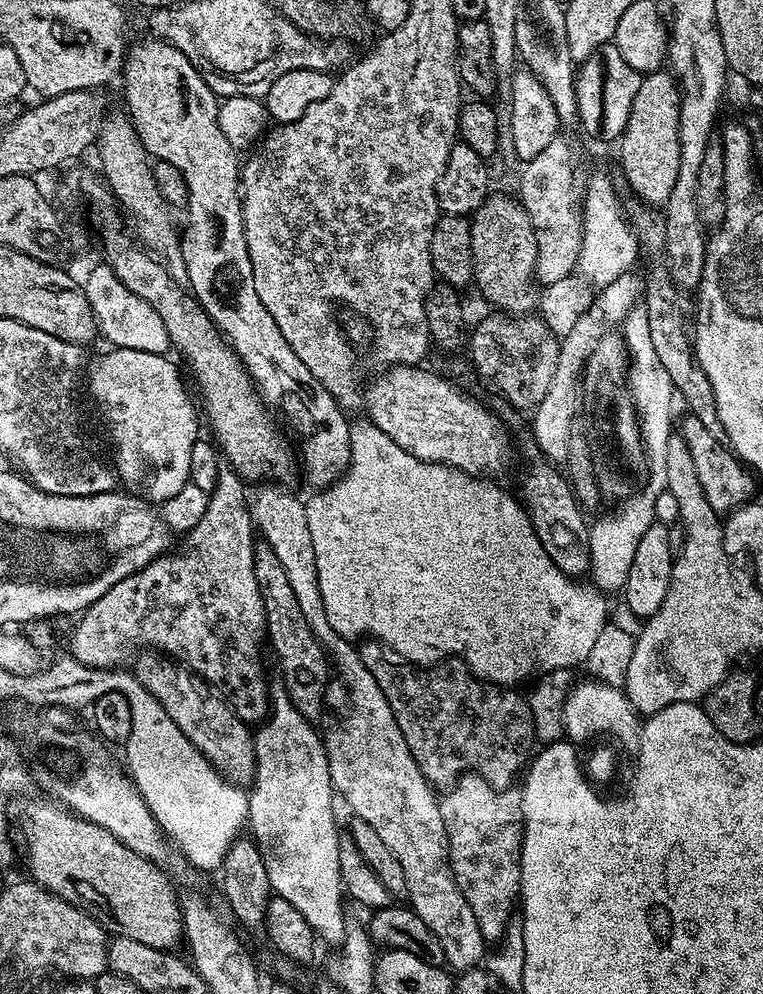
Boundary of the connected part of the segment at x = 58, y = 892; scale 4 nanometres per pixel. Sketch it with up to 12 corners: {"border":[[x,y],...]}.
{"border":[[13,803],[28,872],[131,940],[186,936],[173,877],[59,803]]}

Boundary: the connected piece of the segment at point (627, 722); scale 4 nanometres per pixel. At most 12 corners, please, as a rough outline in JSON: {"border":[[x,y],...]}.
{"border":[[571,685],[563,735],[640,751],[641,717],[619,687]]}

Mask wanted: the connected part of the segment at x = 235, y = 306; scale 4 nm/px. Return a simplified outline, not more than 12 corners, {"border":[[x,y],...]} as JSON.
{"border":[[173,44],[129,51],[124,100],[180,171],[187,287],[323,490],[350,462],[341,401],[254,290],[242,160]]}

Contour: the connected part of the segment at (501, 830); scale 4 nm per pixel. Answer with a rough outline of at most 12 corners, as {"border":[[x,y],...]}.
{"border":[[519,791],[440,800],[452,873],[488,942],[520,898]]}

